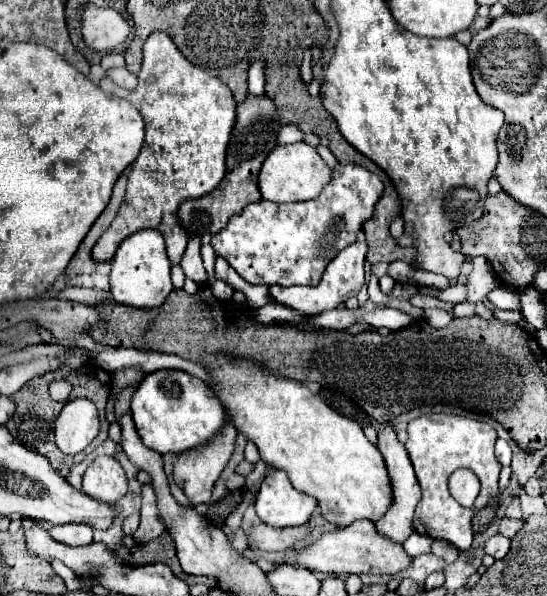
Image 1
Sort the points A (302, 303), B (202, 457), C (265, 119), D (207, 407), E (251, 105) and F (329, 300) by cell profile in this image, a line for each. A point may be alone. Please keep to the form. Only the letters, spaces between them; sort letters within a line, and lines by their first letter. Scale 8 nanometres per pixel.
A F
B
C E
D

